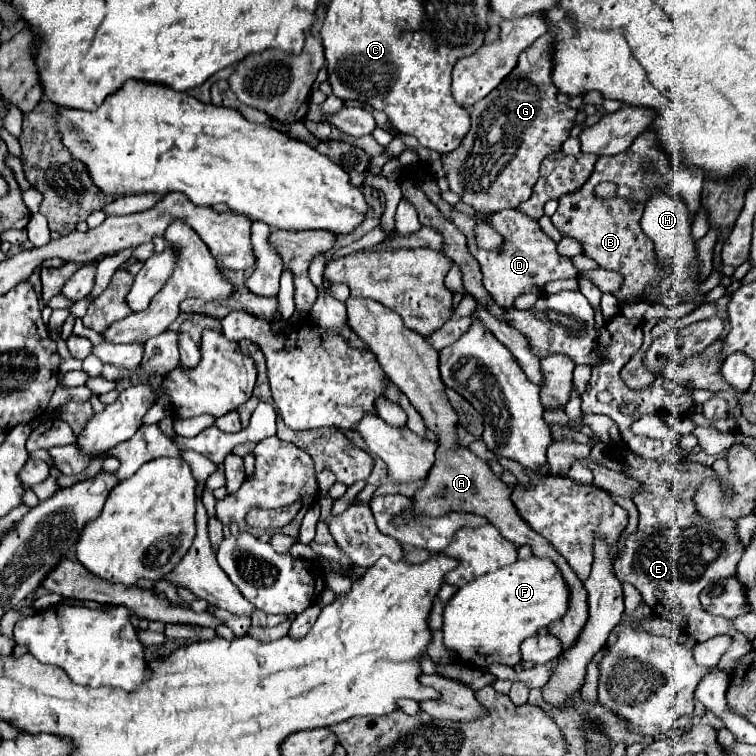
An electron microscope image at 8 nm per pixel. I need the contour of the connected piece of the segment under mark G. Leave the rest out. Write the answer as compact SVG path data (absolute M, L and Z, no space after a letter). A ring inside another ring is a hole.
M548 33L536 39L526 51L522 51L514 71L490 95L486 95L472 107L472 127L464 137L464 143L456 151L442 155L442 163L450 181L450 191L458 193L464 203L472 205L478 211L480 219L486 219L500 209L516 209L522 201L530 199L532 187L538 181L538 169L542 159L560 151L562 143L570 135L570 129L574 127L578 111L556 101L558 89L550 79L552 73L550 53L552 35Z

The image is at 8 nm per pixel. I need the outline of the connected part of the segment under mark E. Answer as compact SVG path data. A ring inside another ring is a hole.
M626 445L606 447L604 453L610 459L622 463L626 467L624 473L632 479L638 479L638 483L644 483L646 489L638 491L632 497L640 513L640 523L638 529L626 537L624 551L616 557L612 567L614 575L620 579L620 583L634 585L646 605L674 607L676 613L670 615L670 621L678 625L684 633L692 635L698 643L708 641L716 635L730 635L732 647L722 655L718 663L718 669L730 675L732 667L736 667L736 663L754 647L748 639L744 639L744 635L740 635L740 631L736 631L732 621L716 615L706 615L698 599L700 591L708 583L716 583L716 579L734 575L736 565L744 553L744 545L736 539L736 523L732 519L708 521L700 517L694 509L694 489L702 479L712 475L712 469L696 461L684 461L676 453L676 449L662 461L644 461ZM672 483L678 483L676 493L670 491Z

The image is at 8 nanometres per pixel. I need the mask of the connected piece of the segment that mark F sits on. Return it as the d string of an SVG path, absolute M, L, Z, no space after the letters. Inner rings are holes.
M530 557L524 561L516 561L512 565L500 567L488 575L476 577L472 583L460 587L444 607L444 647L452 651L458 661L468 667L488 669L490 663L502 663L514 667L520 663L520 643L538 633L540 627L548 627L550 621L564 617L568 609L568 585L560 575L560 569L550 559Z

